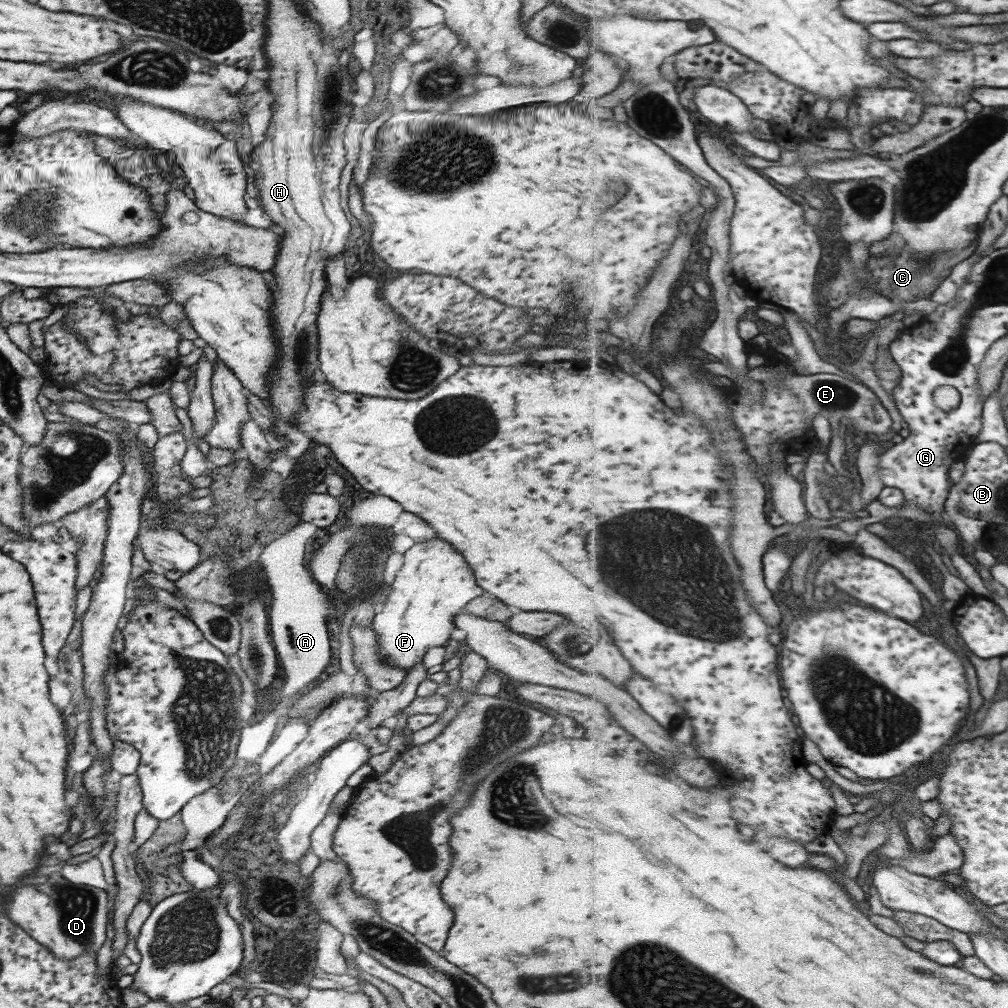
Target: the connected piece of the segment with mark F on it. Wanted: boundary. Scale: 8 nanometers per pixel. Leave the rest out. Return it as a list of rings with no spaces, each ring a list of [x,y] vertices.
[[[435,536],[429,540],[413,544],[402,554],[402,564],[399,570],[389,581],[389,594],[381,608],[381,612],[374,614],[371,628],[376,634],[378,652],[382,663],[386,667],[397,667],[405,672],[414,664],[421,662],[421,658],[428,648],[443,646],[449,639],[453,630],[453,617],[463,611],[464,606],[475,598],[485,594],[482,588],[477,586],[473,573],[459,552],[443,539]]]

